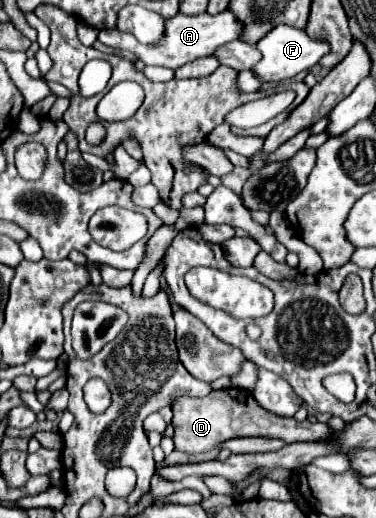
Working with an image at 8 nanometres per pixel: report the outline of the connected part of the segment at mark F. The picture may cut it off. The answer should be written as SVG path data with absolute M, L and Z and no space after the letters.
M276 25L272 31L268 31L260 41L258 41L258 49L262 53L262 59L256 63L256 75L268 83L268 81L282 81L282 79L290 79L294 75L298 75L304 69L310 69L312 65L316 65L324 55L328 55L330 45L322 39L312 39L306 29L296 29L290 25Z

